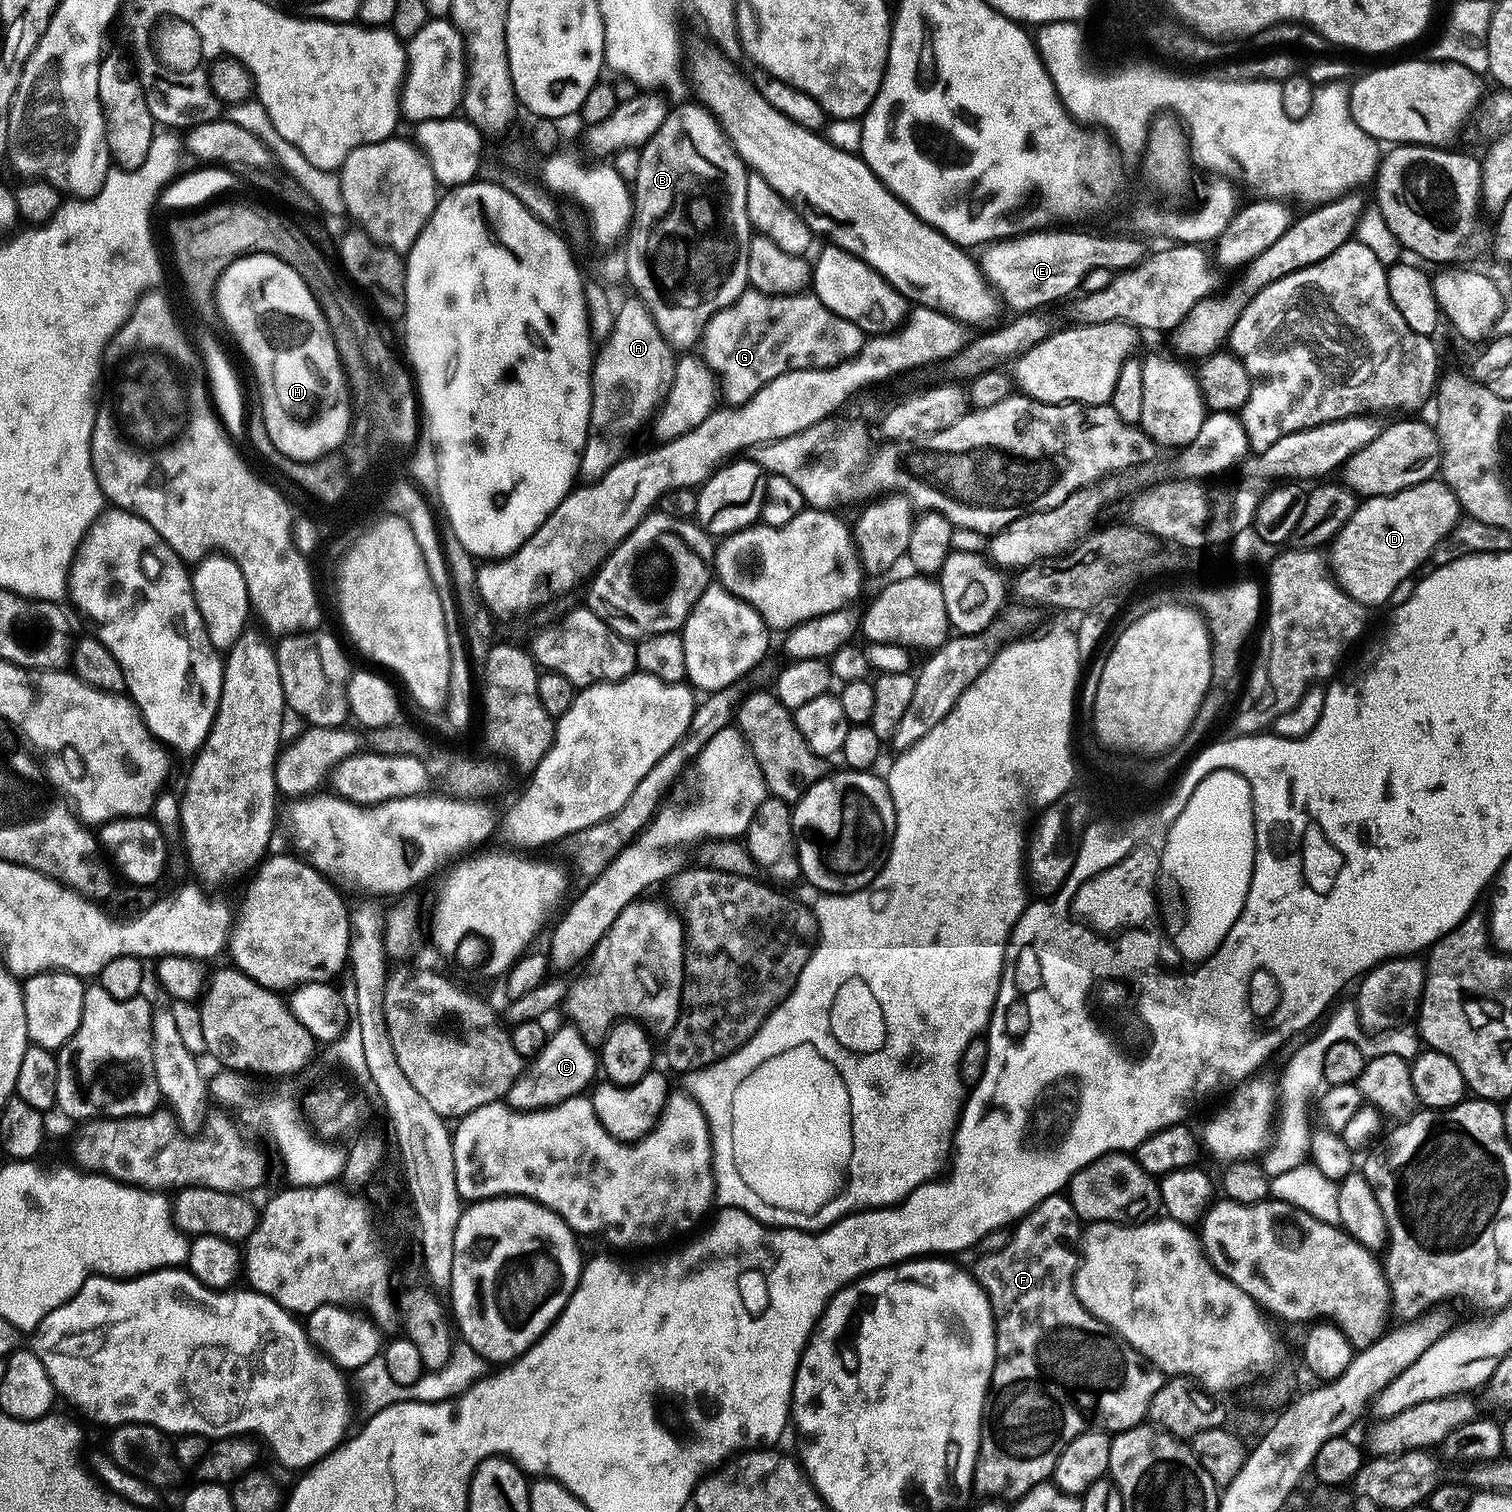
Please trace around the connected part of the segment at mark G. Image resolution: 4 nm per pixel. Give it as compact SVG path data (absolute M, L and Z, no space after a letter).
M745 290L733 304L710 317L700 335L698 352L718 385L723 403L735 406L745 404L766 382L790 370L829 368L858 354L865 339L862 329L834 314L811 291L767 296Z

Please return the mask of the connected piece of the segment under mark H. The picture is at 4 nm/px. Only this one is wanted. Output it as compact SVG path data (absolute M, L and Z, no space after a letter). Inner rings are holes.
M254 252L238 257L222 273L220 281L216 286L216 311L219 318L224 319L226 327L232 331L232 336L236 339L236 344L240 347L242 355L248 359L248 364L252 367L252 372L256 375L256 384L260 387L260 401L258 407L264 415L266 432L270 436L270 441L274 446L288 459L297 461L314 461L322 459L325 456L335 453L336 448L348 436L348 431L352 428L352 404L350 399L350 385L348 377L344 370L344 364L341 362L338 354L338 348L335 346L334 338L331 334L331 328L327 324L327 318L324 316L320 304L316 300L311 290L307 288L306 282L298 276L298 272L291 269L290 266L279 258L269 256L266 253Z

